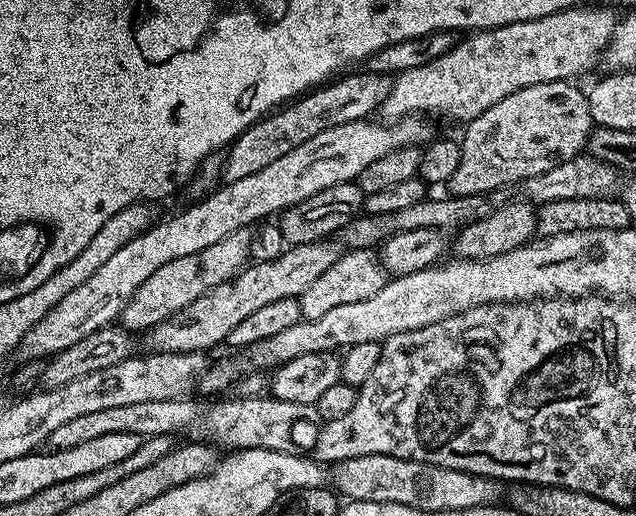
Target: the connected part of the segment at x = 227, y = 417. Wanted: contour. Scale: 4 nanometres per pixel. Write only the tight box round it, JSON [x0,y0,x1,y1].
[46,397,321,453]

